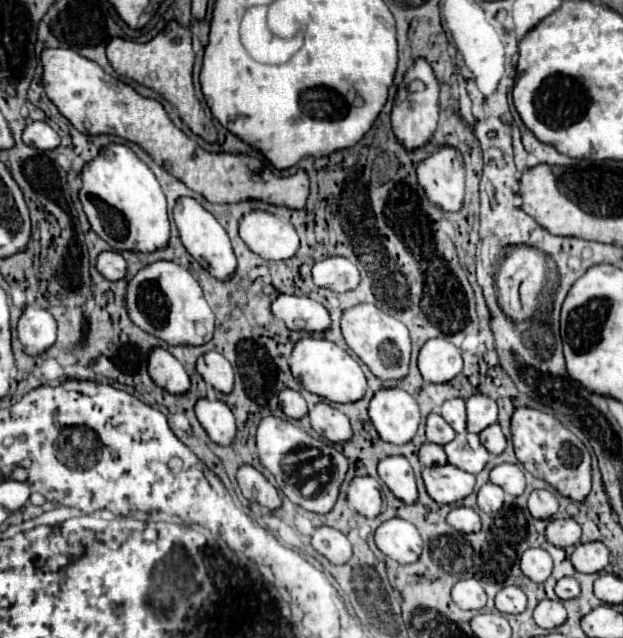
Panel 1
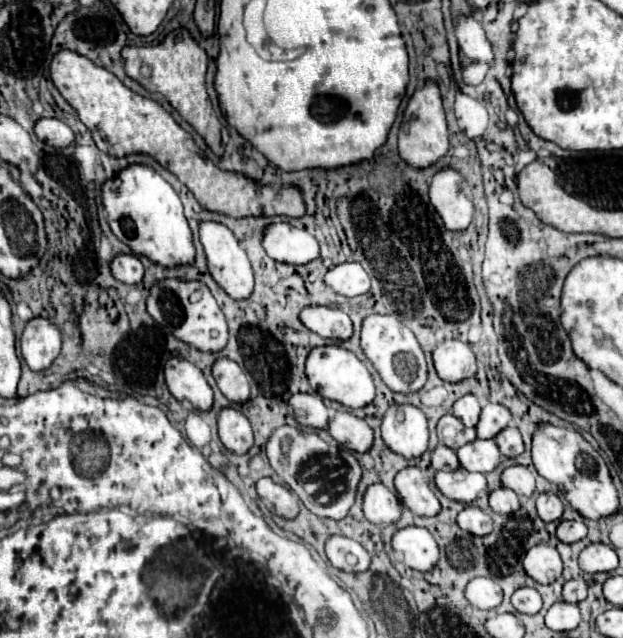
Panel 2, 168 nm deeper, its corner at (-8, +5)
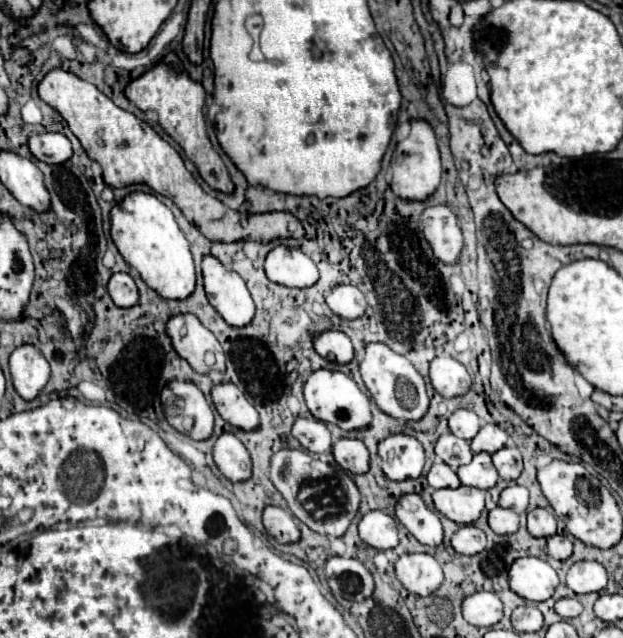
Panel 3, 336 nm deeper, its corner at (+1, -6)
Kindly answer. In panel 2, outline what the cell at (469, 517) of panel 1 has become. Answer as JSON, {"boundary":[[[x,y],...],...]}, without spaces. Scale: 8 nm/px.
{"boundary":[[[466,507],[464,511],[458,513],[458,525],[462,531],[470,535],[484,537],[492,531],[492,517],[478,507]]]}

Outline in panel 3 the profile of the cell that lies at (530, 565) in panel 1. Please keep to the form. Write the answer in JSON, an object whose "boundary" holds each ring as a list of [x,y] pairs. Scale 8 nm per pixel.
{"boundary":[[[519,558],[509,568],[509,586],[531,602],[549,600],[559,584],[553,566],[541,558]]]}

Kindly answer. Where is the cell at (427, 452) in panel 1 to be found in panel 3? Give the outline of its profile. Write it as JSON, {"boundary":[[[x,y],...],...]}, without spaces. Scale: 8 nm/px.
{"boundary":[[[443,460],[433,462],[433,466],[427,474],[427,480],[433,488],[457,488],[457,486],[461,486],[457,474]]]}

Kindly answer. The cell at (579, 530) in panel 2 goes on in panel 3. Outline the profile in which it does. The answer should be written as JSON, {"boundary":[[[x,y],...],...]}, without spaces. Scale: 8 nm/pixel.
{"boundary":[[[561,534],[549,536],[547,538],[547,554],[555,560],[565,560],[573,554],[573,544],[567,536],[561,536]]]}

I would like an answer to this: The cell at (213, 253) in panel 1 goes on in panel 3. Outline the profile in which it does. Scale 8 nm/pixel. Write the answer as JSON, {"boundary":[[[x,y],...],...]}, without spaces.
{"boundary":[[[205,254],[203,262],[203,286],[211,306],[231,326],[245,326],[253,318],[255,304],[243,282],[243,278],[229,270],[219,258]]]}

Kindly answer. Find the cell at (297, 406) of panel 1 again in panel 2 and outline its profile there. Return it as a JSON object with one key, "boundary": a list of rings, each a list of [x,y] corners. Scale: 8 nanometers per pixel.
{"boundary":[[[298,393],[290,399],[290,415],[302,427],[314,427],[314,429],[324,429],[330,421],[322,397],[314,397],[308,393]]]}

